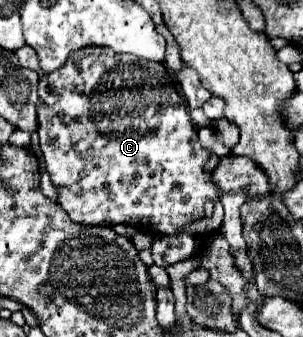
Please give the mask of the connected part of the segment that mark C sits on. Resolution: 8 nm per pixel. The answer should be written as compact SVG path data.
M87 46L77 52L73 52L67 62L51 72L45 74L39 80L39 102L37 102L37 120L39 120L39 138L41 138L41 152L45 158L45 168L51 176L51 182L59 186L59 206L69 214L71 220L77 224L97 226L101 222L111 224L129 224L137 226L141 230L153 232L153 234L177 234L181 228L193 224L195 220L205 216L205 204L207 202L219 202L221 192L219 186L213 182L211 172L205 172L205 164L211 158L211 152L207 152L197 138L197 128L191 122L191 116L187 112L187 104L179 90L175 88L171 72L161 62L141 60L137 56L129 54L117 54L111 48L99 48L99 46Z

